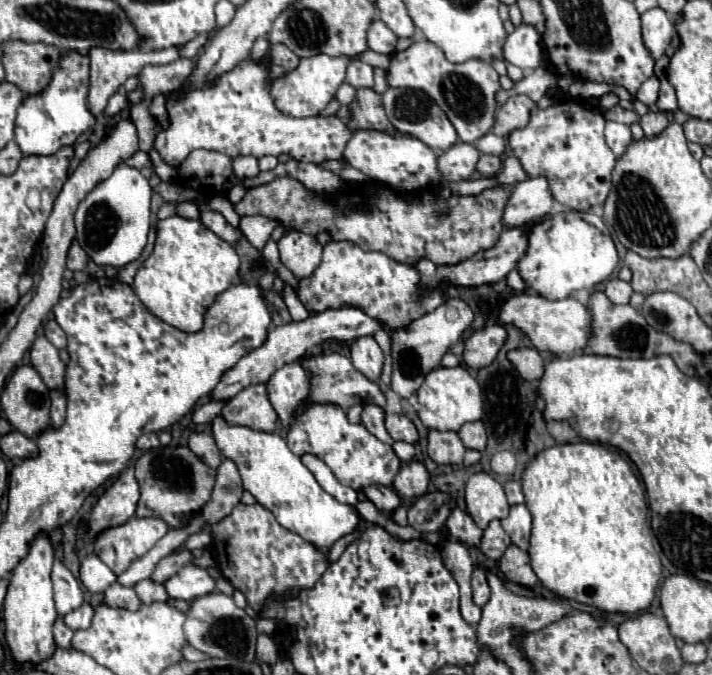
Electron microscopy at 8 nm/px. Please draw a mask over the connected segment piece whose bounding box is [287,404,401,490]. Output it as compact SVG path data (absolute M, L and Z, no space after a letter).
M311 404L295 424L289 426L287 446L295 456L313 454L323 460L341 484L347 484L355 490L367 484L391 486L395 474L401 468L401 460L393 448L373 434L369 434L361 424L351 424L347 414L335 404Z

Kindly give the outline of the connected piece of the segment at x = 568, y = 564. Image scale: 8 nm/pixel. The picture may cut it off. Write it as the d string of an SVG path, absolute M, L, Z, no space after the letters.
M579 442L579 444L561 444L561 446L553 446L553 448L547 448L543 452L539 452L525 468L523 472L523 494L525 494L525 506L529 508L531 516L533 516L533 530L531 530L531 546L529 546L529 558L531 558L531 568L533 572L537 574L537 578L541 580L541 584L563 596L563 598L569 598L569 600L575 600L575 602L581 602L581 604L589 604L589 606L595 606L603 612L609 612L609 614L637 614L637 612L643 612L651 606L653 598L655 598L655 592L659 588L659 580L661 580L661 558L653 546L653 530L651 530L651 522L649 522L649 516L647 516L647 502L645 502L645 492L637 480L637 476L633 474L629 462L625 458L621 458L617 452L609 450L607 446L601 446L601 444L591 444L591 442Z

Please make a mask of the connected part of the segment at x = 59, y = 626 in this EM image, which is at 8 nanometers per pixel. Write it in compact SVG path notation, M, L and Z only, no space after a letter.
M57 616L55 624L53 624L53 636L55 636L55 642L59 648L71 648L71 636L73 636L73 630L69 626L65 626L63 618Z

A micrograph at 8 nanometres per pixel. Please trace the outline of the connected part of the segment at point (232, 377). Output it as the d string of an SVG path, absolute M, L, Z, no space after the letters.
M337 308L337 310L317 312L317 314L311 314L303 322L289 322L289 324L277 326L269 332L263 348L249 352L247 356L243 356L243 360L239 360L239 364L235 364L235 368L231 372L223 374L223 380L217 384L217 388L211 392L211 396L215 400L229 400L237 392L247 388L249 384L267 382L273 372L283 368L285 364L297 362L305 354L305 350L309 350L311 346L317 346L325 340L327 342L329 340L357 340L363 336L373 336L379 328L381 328L381 324L377 320L369 318L365 312L361 312L357 308Z

